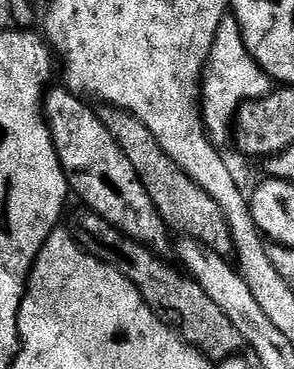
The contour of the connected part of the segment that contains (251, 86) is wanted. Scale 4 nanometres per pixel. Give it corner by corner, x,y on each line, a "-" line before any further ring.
227,16
215,32
215,44
209,53
209,65
203,75
201,97
203,99
203,117
205,129
209,131
214,143
230,141
231,127
234,125
237,110
246,100
261,98
270,93
271,79
263,72
261,65
254,60
251,52
243,44
241,29
237,19

